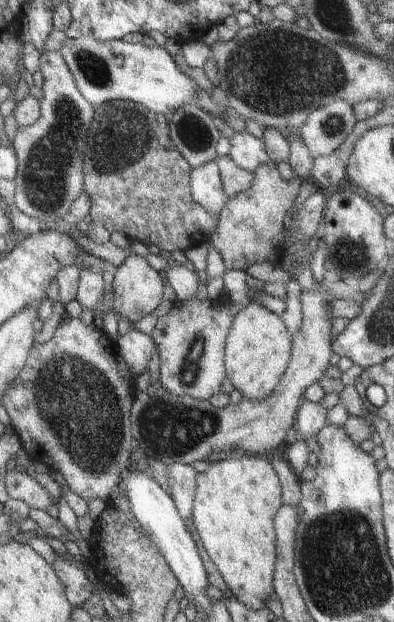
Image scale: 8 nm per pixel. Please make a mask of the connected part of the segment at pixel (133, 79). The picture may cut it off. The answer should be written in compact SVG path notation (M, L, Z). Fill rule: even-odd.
M81 36L80 38L68 38L61 51L77 77L82 94L98 107L114 101L129 100L146 105L151 111L166 114L172 113L176 107L184 103L193 102L202 90L178 68L175 58L164 47L158 45L152 47L145 43L125 42L123 39L101 41L96 37Z

